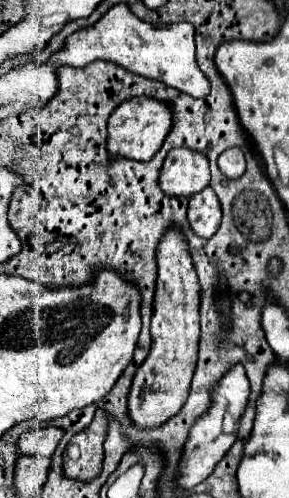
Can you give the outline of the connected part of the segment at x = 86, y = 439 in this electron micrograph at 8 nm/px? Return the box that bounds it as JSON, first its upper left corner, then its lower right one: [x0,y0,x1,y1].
[65,409,109,481]

